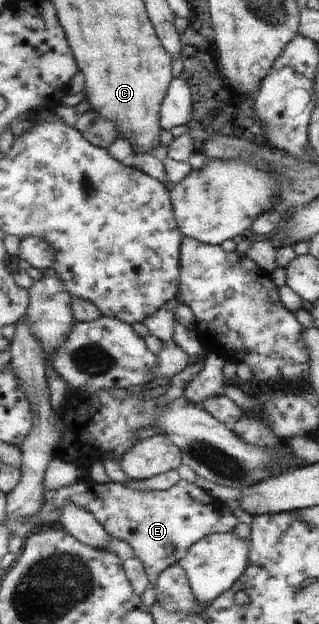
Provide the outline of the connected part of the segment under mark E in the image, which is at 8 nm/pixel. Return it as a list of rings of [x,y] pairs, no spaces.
[[[83,479],[74,486],[58,488],[54,492],[46,491],[44,498],[46,498],[46,502],[53,503],[60,511],[64,510],[66,506],[80,506],[80,508],[92,512],[112,537],[129,543],[135,557],[143,562],[148,579],[153,586],[156,585],[160,574],[164,570],[181,562],[182,558],[186,558],[189,551],[199,541],[215,533],[233,532],[234,528],[240,523],[232,508],[228,508],[220,500],[212,498],[208,495],[208,492],[204,492],[194,483],[184,480],[167,490],[148,490],[144,492],[144,490],[130,490],[123,484],[111,481],[108,483],[93,483],[89,479]]]

